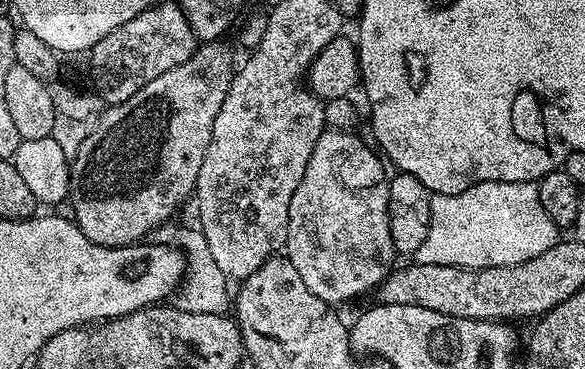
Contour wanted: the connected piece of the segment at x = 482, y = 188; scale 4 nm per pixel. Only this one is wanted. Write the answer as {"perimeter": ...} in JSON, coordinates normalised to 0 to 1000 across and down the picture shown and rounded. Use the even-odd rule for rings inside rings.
{"perimeter":[[[829,491],[786,518],[786,528],[738,531],[737,615],[711,707],[718,718],[785,718],[795,729],[862,724],[916,702],[956,650],[954,610],[930,572],[915,493]]]}

